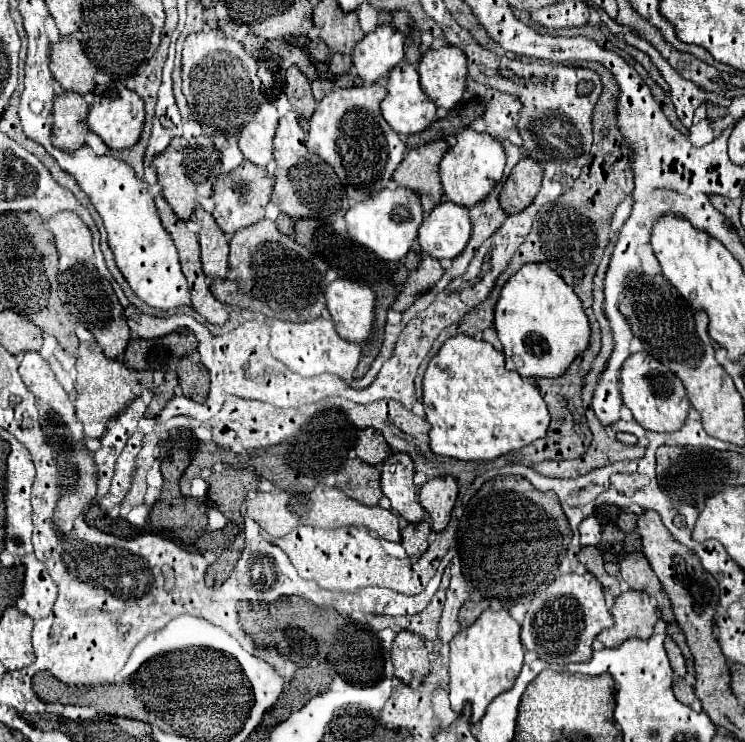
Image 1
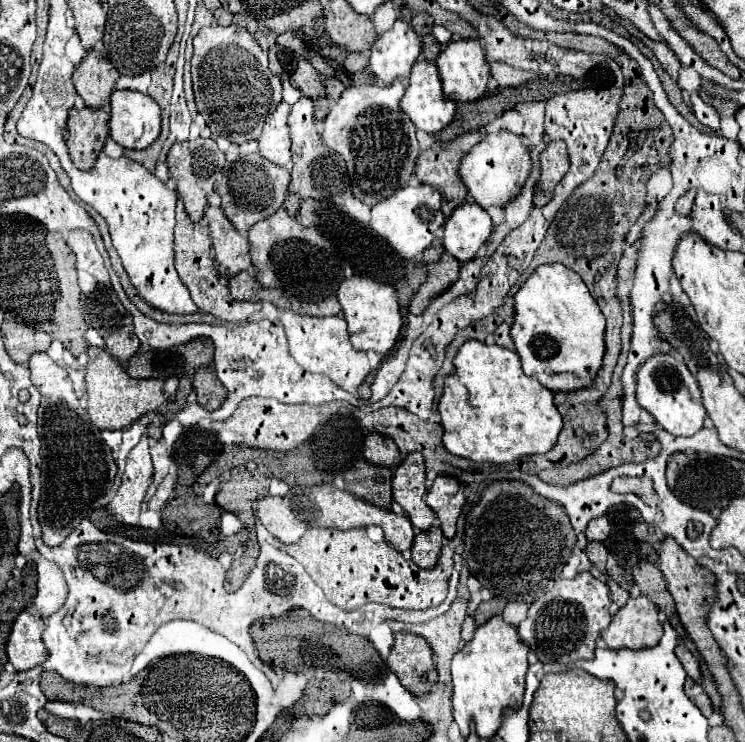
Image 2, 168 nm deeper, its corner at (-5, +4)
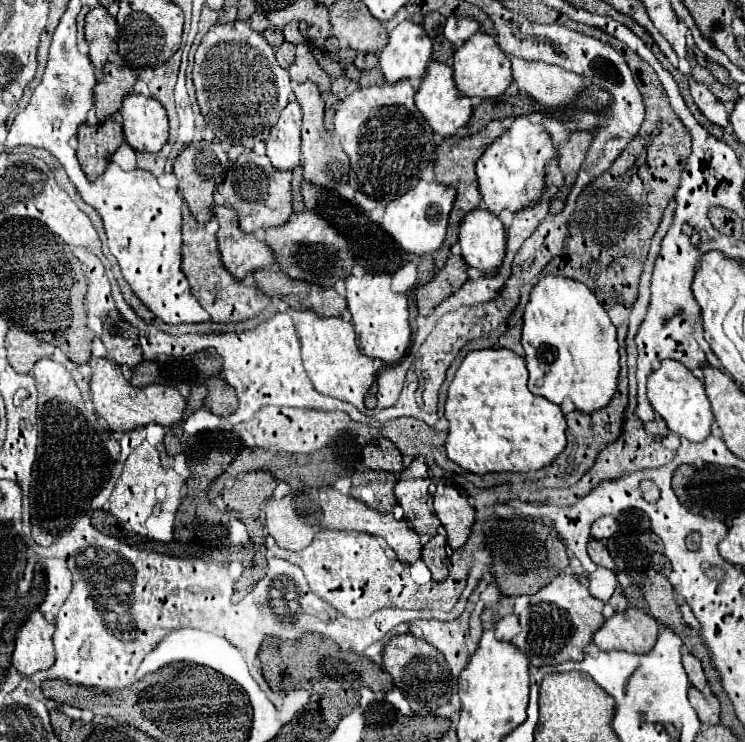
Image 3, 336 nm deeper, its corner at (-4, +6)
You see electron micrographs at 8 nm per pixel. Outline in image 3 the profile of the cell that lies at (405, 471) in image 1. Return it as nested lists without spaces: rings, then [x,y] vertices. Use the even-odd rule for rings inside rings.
[[[414,458],[412,464],[406,470],[402,470],[394,492],[398,504],[404,508],[404,518],[412,524],[412,528],[418,534],[434,536],[436,528],[440,526],[440,520],[432,510],[432,502],[428,502],[430,478],[424,462],[426,458]]]

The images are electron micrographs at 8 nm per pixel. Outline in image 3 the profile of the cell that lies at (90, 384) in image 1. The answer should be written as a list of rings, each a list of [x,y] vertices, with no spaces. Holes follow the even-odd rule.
[[[90,358],[88,362],[92,366],[92,380],[90,380],[90,394],[94,410],[100,418],[106,420],[108,428],[112,432],[126,432],[134,430],[138,426],[146,426],[150,422],[156,422],[160,426],[176,424],[182,418],[186,400],[180,396],[180,392],[174,386],[154,384],[138,390],[132,386],[124,376],[120,366],[110,358]]]

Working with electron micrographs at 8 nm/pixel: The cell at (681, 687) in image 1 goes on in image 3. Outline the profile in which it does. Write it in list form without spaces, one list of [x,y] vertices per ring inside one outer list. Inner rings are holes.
[[[690,686],[688,700],[704,724],[718,724],[720,722],[720,718],[718,718],[720,716],[720,704],[712,692],[708,692],[708,690],[700,692],[700,690],[694,690],[694,686]]]

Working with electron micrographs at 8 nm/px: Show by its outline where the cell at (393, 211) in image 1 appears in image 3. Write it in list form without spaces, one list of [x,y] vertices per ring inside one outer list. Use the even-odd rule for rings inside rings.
[[[420,180],[418,186],[414,186],[404,196],[390,202],[384,210],[382,228],[410,254],[422,256],[436,252],[444,238],[446,238],[446,226],[448,226],[448,214],[452,210],[452,202],[456,198],[456,190],[438,182],[424,182]]]

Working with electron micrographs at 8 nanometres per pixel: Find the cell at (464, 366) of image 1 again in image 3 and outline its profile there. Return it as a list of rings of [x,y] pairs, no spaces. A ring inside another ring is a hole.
[[[506,348],[472,350],[462,360],[448,388],[446,418],[450,422],[446,454],[468,472],[530,472],[548,466],[566,446],[566,420],[558,404],[528,390],[528,370],[522,356]]]

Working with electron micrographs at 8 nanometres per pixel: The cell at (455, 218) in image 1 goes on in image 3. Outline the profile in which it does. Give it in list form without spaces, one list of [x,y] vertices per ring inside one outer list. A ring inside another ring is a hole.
[[[478,208],[460,222],[460,248],[468,266],[480,272],[494,272],[504,258],[504,226],[492,212]]]

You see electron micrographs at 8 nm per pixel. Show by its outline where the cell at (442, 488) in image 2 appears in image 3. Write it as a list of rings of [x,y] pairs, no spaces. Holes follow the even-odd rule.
[[[438,484],[434,492],[434,512],[446,528],[448,546],[464,546],[474,522],[474,508],[470,506],[466,492],[452,484]]]

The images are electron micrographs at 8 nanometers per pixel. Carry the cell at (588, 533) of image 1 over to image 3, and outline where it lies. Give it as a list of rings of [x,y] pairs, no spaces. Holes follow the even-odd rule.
[[[602,516],[592,524],[592,538],[604,540],[616,532],[616,520],[612,516]]]

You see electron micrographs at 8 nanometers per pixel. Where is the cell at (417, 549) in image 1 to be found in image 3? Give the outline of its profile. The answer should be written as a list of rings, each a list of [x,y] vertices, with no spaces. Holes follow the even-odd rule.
[[[436,534],[422,548],[422,560],[430,568],[434,580],[444,580],[448,576],[448,566],[446,566],[448,558],[446,558],[444,546],[446,546],[446,536]]]

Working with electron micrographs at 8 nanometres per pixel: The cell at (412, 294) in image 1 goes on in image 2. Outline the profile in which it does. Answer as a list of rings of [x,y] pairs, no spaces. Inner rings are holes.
[[[445,252],[437,264],[429,266],[427,282],[421,284],[421,288],[413,296],[409,304],[409,312],[415,316],[423,314],[423,310],[429,306],[431,300],[441,296],[451,284],[459,280],[459,270],[461,270],[461,264],[455,260],[455,256]]]

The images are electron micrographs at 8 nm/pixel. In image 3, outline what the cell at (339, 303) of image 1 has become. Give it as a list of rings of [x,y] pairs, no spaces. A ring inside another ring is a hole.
[[[366,274],[362,278],[346,278],[346,302],[352,314],[358,344],[370,358],[380,358],[386,364],[402,360],[410,344],[410,322],[408,322],[408,300],[404,294],[390,288],[388,274]]]

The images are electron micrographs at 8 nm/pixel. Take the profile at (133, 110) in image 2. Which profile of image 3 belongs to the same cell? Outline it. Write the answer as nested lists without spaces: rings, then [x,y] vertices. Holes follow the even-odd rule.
[[[128,94],[122,102],[124,140],[136,152],[158,152],[168,140],[168,118],[164,106],[142,94]]]

